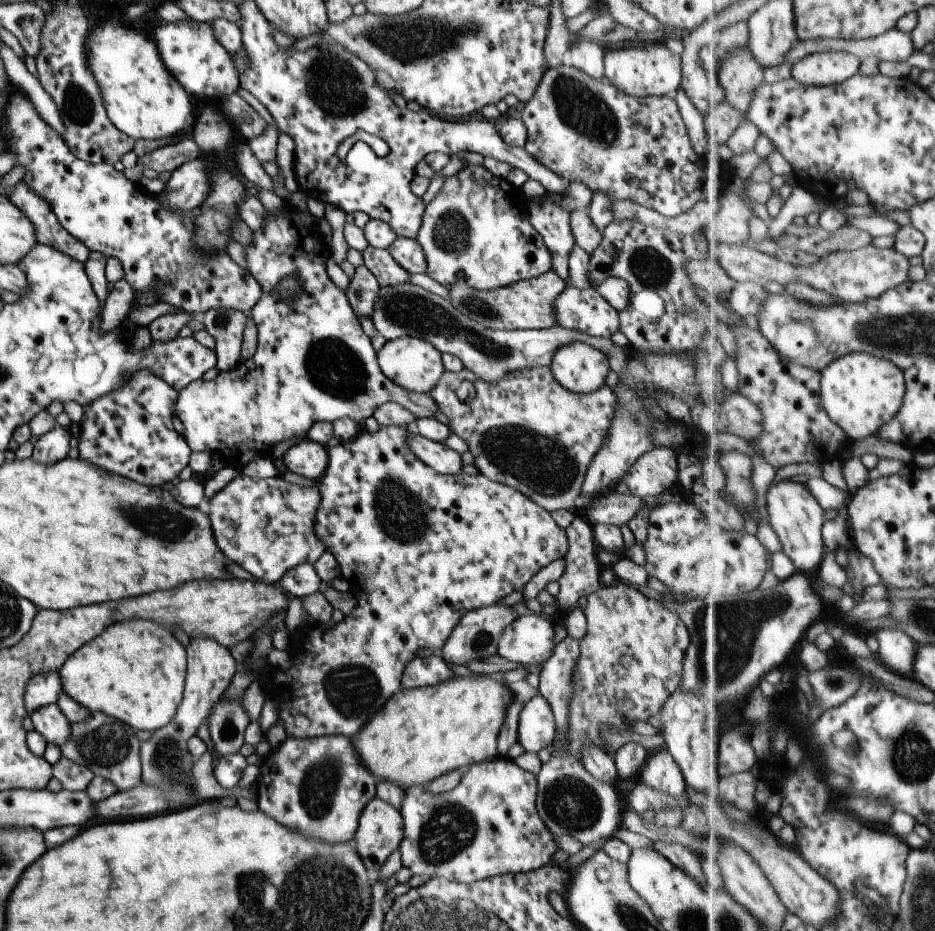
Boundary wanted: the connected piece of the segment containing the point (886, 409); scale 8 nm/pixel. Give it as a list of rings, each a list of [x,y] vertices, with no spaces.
[[[848,353],[832,361],[823,372],[823,402],[828,415],[852,436],[854,442],[879,434],[903,408],[906,374],[889,359],[870,353]]]

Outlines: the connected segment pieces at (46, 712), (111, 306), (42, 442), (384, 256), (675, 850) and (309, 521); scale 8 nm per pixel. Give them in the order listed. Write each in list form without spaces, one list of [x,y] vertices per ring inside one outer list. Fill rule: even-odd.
[[[56,703],[42,706],[28,715],[34,723],[34,729],[45,737],[47,743],[52,742],[60,748],[68,740],[70,722]]]
[[[123,278],[114,283],[114,290],[109,293],[108,299],[103,303],[101,313],[101,333],[121,327],[125,319],[128,318],[130,310],[133,310],[135,291]]]
[[[56,425],[47,434],[39,436],[33,444],[33,457],[37,462],[53,464],[66,459],[71,450],[71,436],[68,428]]]
[[[368,246],[364,250],[364,267],[372,272],[381,286],[397,286],[410,281],[410,275],[394,258],[388,249]]]
[[[654,841],[653,850],[662,854],[672,865],[691,875],[702,886],[705,884],[705,875],[701,870],[700,856],[682,844],[666,844]]]
[[[240,474],[209,501],[210,512],[207,516],[217,548],[228,562],[241,566],[259,581],[279,583],[282,576],[292,568],[305,563],[313,566],[326,552],[325,545],[315,532],[316,514],[321,502],[316,486],[290,484],[284,482],[279,475],[274,478],[252,479]]]

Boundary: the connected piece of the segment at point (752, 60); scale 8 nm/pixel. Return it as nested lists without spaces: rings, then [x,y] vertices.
[[[748,46],[733,51],[725,61],[722,60],[721,68],[718,70],[721,84],[725,87],[727,93],[727,100],[736,109],[743,111],[746,114],[746,118],[749,118],[747,114],[750,111],[755,93],[762,84],[765,84],[764,69],[765,67],[760,64]]]

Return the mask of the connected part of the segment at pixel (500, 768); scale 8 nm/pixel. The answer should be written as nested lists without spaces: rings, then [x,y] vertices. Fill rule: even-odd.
[[[497,756],[493,759],[487,759],[486,761],[472,764],[470,768],[465,770],[460,783],[452,791],[446,794],[433,794],[429,790],[429,784],[430,782],[413,785],[406,789],[400,808],[405,830],[399,849],[400,854],[402,855],[402,865],[403,867],[408,868],[412,872],[412,875],[424,874],[424,876],[429,876],[431,878],[443,877],[450,881],[471,884],[472,882],[488,879],[494,876],[534,871],[552,862],[553,855],[558,849],[556,849],[554,835],[552,835],[552,832],[550,832],[544,825],[544,822],[540,819],[536,809],[536,775],[519,768],[513,760]]]

